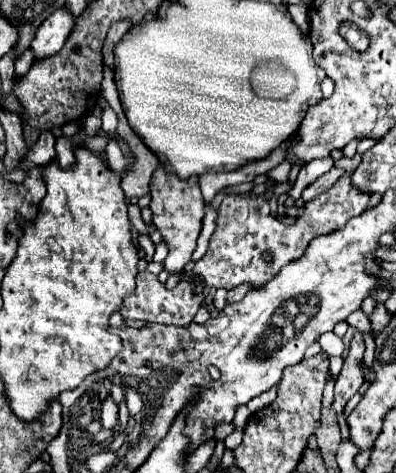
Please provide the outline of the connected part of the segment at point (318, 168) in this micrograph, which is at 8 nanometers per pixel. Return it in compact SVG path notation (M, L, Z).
M323 157L319 161L309 161L307 165L303 165L301 171L299 171L299 177L295 181L295 185L292 186L291 191L288 193L289 197L294 201L298 200L301 197L301 191L307 185L311 185L317 177L321 177L323 173L327 173L331 167L333 167L333 159L331 157Z

